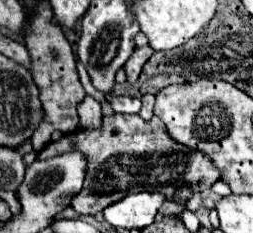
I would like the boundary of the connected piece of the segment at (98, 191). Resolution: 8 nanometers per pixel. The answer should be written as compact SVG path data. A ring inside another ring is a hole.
M113 113L103 117L99 129L83 129L63 135L59 141L49 143L37 159L45 161L61 153L79 151L87 159L87 177L81 193L73 195L71 207L79 215L95 215L107 205L141 191L161 191L167 199L173 197L175 187L181 183L191 183L195 191L209 189L219 177L219 169L199 151L175 143L167 133L161 119L153 117L149 121L139 115L121 115Z

